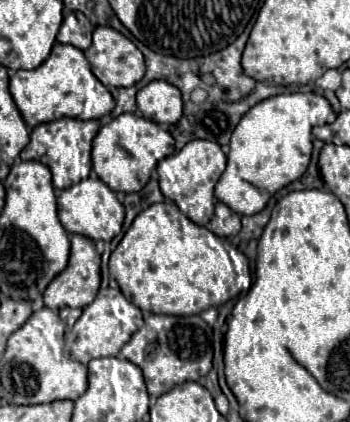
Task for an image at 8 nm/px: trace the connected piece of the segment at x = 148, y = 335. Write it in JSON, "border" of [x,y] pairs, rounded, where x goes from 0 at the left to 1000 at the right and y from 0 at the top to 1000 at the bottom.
{"border":[[[420,746],[409,775],[346,827],[340,846],[386,860],[409,879],[429,960],[440,960],[454,936],[489,927],[500,912],[529,903],[563,903],[569,893],[597,884],[609,851],[603,794],[603,775],[569,746]]]}

